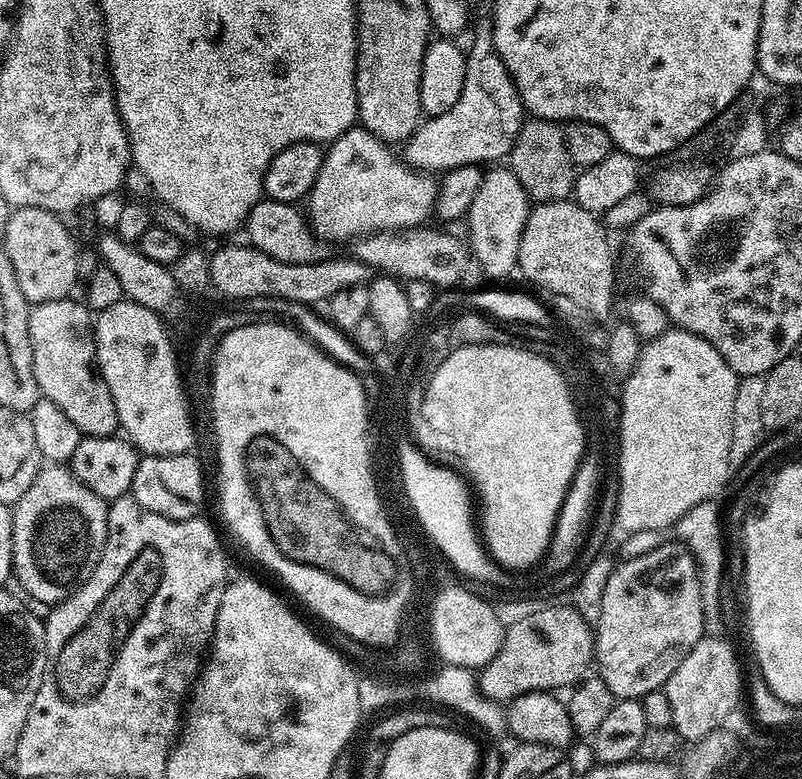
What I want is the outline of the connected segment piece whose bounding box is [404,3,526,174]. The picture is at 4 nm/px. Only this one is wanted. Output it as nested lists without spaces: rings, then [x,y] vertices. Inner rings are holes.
[[[491,3],[475,5],[474,28],[476,24],[476,37],[472,45],[467,45],[466,55],[466,82],[462,86],[462,98],[458,98],[455,105],[442,115],[425,119],[414,135],[409,139],[404,148],[405,163],[411,165],[417,171],[426,171],[430,174],[442,174],[458,166],[478,164],[489,165],[505,159],[512,151],[513,142],[526,118],[526,109],[521,102],[516,84],[510,78],[498,50],[494,46],[492,26],[494,23],[494,8]]]

